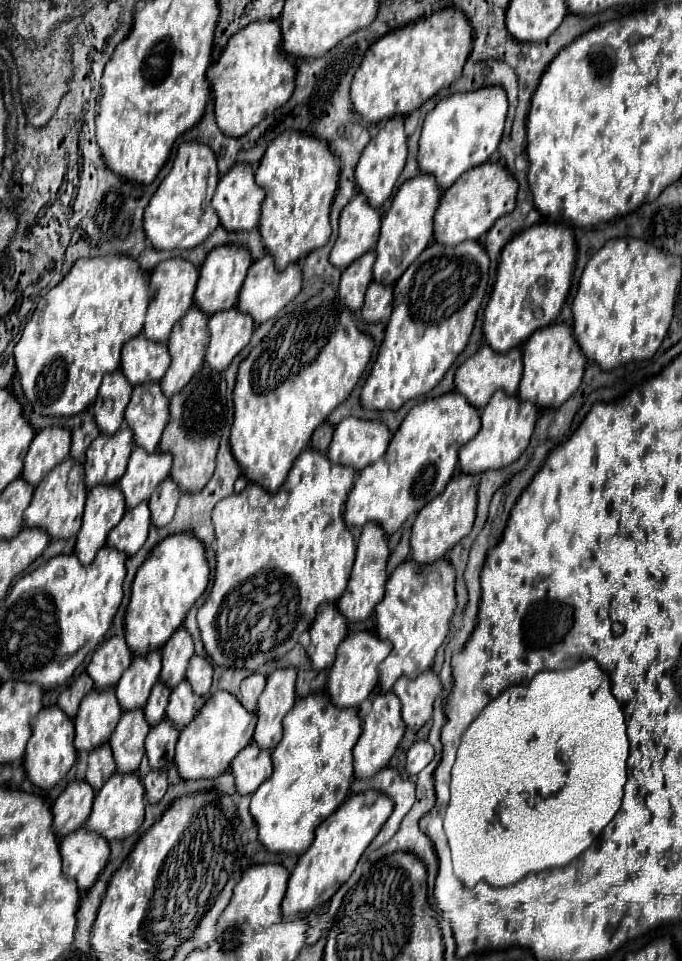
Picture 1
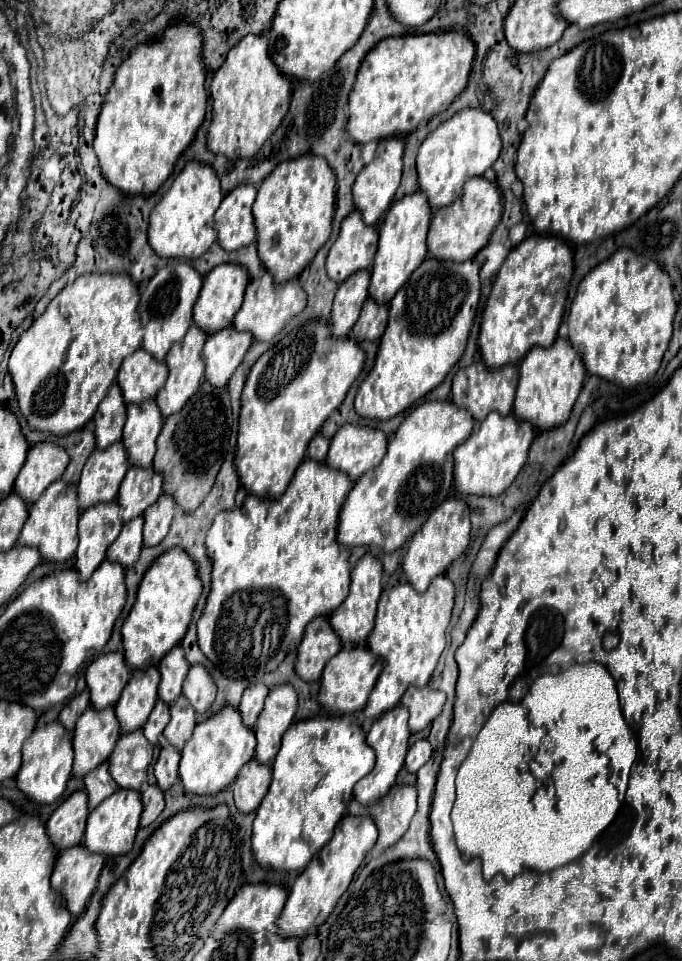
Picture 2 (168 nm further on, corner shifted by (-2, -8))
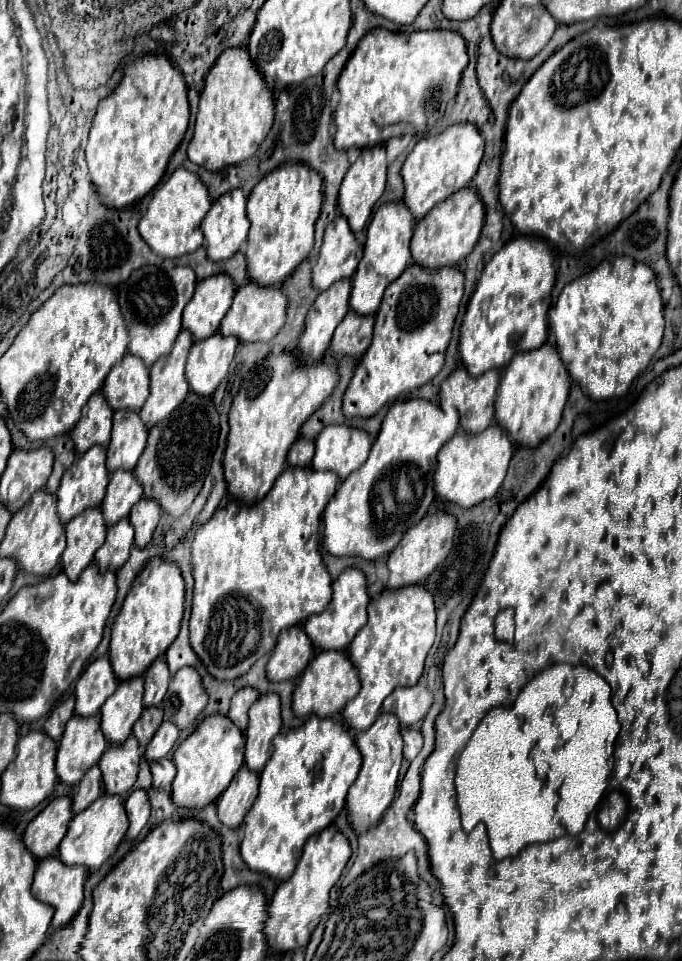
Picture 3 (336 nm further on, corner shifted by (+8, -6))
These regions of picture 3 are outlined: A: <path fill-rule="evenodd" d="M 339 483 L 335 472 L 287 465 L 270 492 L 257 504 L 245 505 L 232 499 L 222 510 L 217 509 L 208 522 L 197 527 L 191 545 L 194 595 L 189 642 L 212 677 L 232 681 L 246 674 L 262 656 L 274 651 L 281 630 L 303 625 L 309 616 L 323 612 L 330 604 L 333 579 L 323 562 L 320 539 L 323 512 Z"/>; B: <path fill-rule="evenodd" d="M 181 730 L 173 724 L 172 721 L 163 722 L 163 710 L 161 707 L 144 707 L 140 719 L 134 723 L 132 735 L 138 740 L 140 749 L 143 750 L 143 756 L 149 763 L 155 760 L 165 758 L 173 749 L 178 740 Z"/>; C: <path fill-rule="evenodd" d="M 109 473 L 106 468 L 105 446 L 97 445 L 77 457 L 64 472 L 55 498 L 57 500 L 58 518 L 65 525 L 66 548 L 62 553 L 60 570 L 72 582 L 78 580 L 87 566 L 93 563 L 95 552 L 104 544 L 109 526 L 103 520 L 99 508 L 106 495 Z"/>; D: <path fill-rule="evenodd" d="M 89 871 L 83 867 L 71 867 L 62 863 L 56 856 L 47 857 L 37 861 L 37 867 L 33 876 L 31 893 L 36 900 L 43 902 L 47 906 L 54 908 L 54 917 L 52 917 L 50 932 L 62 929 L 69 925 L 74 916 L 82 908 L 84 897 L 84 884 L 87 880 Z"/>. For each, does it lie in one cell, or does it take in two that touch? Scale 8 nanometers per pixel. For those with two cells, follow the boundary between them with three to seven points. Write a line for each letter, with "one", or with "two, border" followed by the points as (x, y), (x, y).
A: one
B: two, border (163, 722), (152, 736), (143, 750)
C: two, border (98, 507), (87, 507), (64, 524)
D: one

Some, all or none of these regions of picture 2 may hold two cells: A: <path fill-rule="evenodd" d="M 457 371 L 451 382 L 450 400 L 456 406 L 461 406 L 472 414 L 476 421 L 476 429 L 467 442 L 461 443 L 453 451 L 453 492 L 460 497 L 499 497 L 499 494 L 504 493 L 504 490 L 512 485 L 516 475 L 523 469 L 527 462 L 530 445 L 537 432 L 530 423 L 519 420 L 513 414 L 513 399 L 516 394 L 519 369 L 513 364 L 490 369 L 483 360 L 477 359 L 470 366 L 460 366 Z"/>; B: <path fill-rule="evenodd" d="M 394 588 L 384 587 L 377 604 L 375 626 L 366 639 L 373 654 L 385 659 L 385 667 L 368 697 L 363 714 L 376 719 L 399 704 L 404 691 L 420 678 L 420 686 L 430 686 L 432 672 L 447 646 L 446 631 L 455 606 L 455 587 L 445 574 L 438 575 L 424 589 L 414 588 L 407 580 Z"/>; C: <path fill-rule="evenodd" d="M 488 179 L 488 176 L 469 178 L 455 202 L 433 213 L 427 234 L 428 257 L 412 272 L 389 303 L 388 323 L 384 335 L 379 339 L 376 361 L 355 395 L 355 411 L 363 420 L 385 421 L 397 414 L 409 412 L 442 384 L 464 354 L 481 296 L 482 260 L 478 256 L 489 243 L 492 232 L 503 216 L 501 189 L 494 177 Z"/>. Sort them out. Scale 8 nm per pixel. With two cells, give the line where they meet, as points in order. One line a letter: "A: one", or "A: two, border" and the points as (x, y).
A: two, border (512, 413), (502, 415), (493, 410), (476, 424)
B: one
C: two, border (428, 256), (453, 261), (464, 261), (472, 256), (477, 257)

